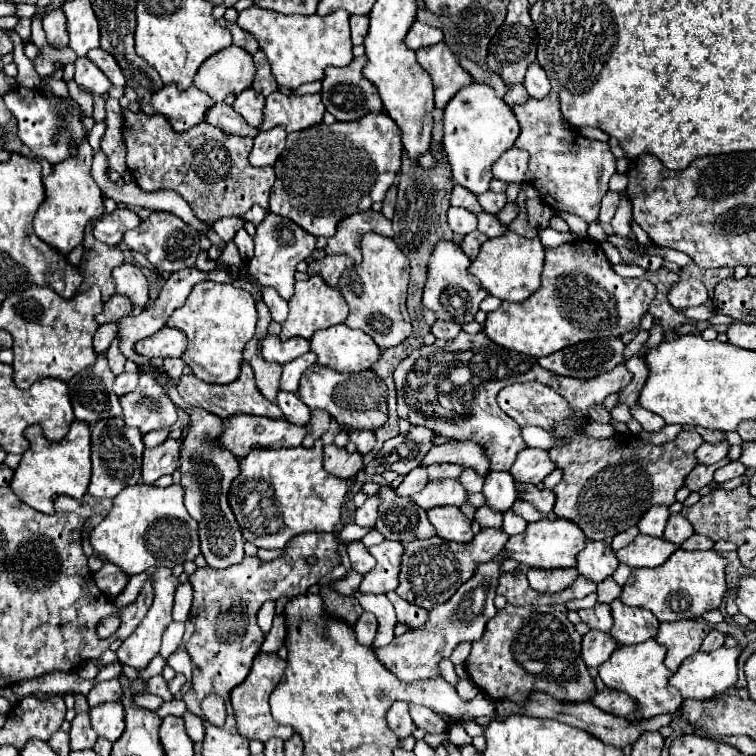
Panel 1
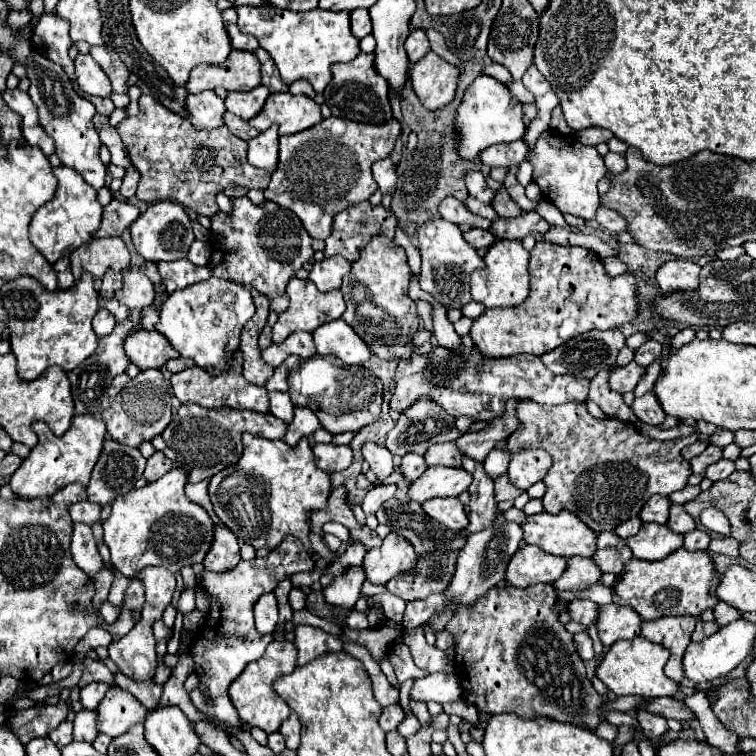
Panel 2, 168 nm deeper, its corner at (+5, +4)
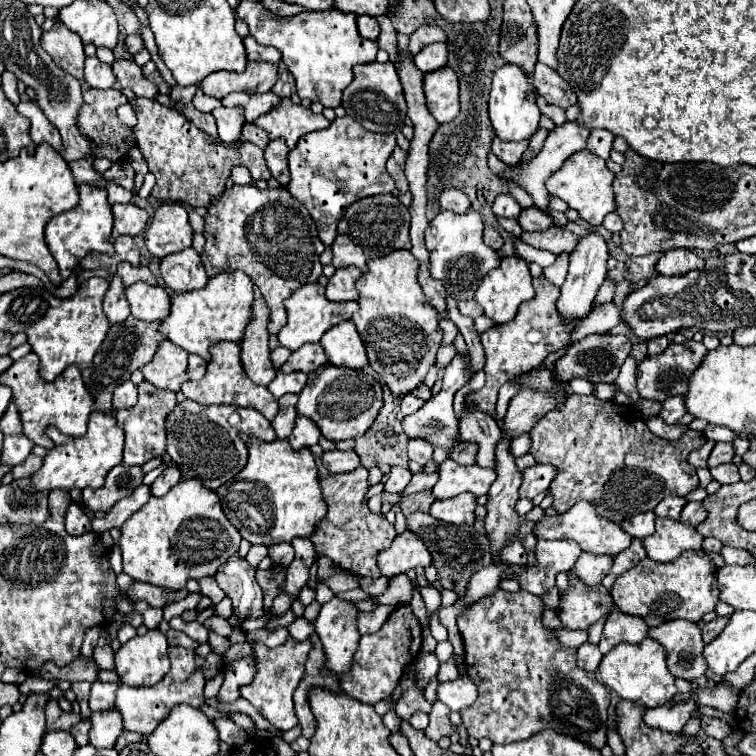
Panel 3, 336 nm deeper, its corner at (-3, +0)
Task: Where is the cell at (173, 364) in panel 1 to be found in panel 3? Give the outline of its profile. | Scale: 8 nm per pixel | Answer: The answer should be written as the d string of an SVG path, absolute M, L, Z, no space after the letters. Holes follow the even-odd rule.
M195 354L189 356L189 366L187 366L187 376L189 380L201 380L203 374L205 374L205 368L207 368L207 362Z

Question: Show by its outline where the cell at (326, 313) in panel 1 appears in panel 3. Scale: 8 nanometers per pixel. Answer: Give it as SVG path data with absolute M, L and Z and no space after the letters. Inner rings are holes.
M313 282L313 284L305 284L299 290L295 290L295 294L291 294L285 300L285 308L287 308L289 320L279 332L279 344L289 350L297 350L305 342L319 342L321 336L335 324L351 320L353 312L359 308L359 304L357 302L331 302L325 298L325 288L317 282Z

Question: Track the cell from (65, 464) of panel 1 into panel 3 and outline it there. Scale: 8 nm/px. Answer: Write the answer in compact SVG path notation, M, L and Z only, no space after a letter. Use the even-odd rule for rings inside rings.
M91 412L87 434L81 438L69 438L61 434L55 426L49 426L45 434L55 442L55 446L43 458L43 466L31 476L31 484L35 484L35 488L39 488L41 492L53 490L53 488L67 488L67 490L101 488L105 484L107 472L121 462L123 432L115 424L115 418L103 412Z

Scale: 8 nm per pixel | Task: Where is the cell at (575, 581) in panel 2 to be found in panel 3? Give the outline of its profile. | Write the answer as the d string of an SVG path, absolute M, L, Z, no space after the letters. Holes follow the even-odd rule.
M581 554L579 560L575 562L575 574L577 578L587 584L589 588L599 586L601 580L609 574L613 558L611 556L597 556L597 554Z

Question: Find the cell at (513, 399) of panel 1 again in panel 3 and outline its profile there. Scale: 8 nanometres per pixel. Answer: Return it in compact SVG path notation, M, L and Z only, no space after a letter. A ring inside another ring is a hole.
M569 396L561 410L551 410L543 420L535 424L531 430L531 456L535 462L553 464L557 468L555 482L551 482L549 492L555 496L553 508L561 514L567 512L577 500L587 500L595 506L597 514L621 524L631 516L653 510L665 496L687 496L691 490L699 486L695 466L687 462L687 456L705 444L705 436L697 430L687 430L677 442L667 442L649 432L645 420L633 412L631 406L623 406L617 402L603 402L593 396Z

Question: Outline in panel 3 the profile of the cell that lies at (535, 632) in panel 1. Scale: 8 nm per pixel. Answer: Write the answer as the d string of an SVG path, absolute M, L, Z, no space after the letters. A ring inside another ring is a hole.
M497 590L493 596L475 602L459 618L459 634L465 644L465 670L467 676L479 688L475 704L461 710L463 724L471 738L491 738L495 744L525 740L535 732L553 728L561 734L569 734L601 750L601 746L607 742L607 688L601 682L597 682L593 674L577 666L577 652L573 648L563 648L563 644L555 640L555 630L545 628L543 624L543 612L545 604L535 594L523 590Z

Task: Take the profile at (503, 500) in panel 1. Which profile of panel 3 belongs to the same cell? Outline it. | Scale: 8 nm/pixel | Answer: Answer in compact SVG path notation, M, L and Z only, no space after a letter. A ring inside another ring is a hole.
M529 434L519 436L517 440L513 440L513 444L511 444L511 456L521 458L521 456L525 456L527 452L529 452Z

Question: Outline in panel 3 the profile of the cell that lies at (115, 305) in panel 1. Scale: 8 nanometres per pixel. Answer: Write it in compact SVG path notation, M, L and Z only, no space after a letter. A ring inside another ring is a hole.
M121 262L119 266L117 266L117 276L123 280L123 284L125 284L125 288L129 288L131 284L135 284L135 282L147 282L147 284L155 284L155 278L153 278L153 274L149 272L149 268L147 266L131 266L129 262Z

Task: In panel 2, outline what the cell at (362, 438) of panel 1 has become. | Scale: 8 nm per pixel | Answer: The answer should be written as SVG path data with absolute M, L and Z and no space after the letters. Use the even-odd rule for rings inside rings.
M367 444L367 448L363 448L363 456L369 462L371 470L377 474L379 482L383 482L393 472L393 454L385 446Z

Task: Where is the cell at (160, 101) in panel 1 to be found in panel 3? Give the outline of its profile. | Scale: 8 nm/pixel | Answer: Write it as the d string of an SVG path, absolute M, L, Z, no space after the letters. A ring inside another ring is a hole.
M219 106L211 112L217 120L217 130L219 130L219 138L225 142L225 144L231 144L235 140L241 138L241 128L245 124L245 116L243 116L243 108L239 106L233 106L233 108L227 108L227 106Z

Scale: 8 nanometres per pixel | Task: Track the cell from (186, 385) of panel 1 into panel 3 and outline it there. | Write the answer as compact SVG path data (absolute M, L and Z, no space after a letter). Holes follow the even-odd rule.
M221 342L215 344L211 348L211 362L207 366L205 376L199 382L183 382L181 384L181 392L185 398L195 400L203 406L209 404L231 404L231 406L251 406L255 410L259 410L267 420L273 420L277 416L277 400L273 398L273 394L259 384L253 384L241 364L241 356L239 356L241 348L235 342Z

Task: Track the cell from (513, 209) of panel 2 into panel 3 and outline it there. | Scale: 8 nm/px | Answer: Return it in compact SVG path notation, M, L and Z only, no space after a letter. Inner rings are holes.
M531 206L531 208L523 208L523 212L519 214L519 224L525 232L537 232L537 230L547 230L549 226L553 226L553 220L541 212L539 208Z

